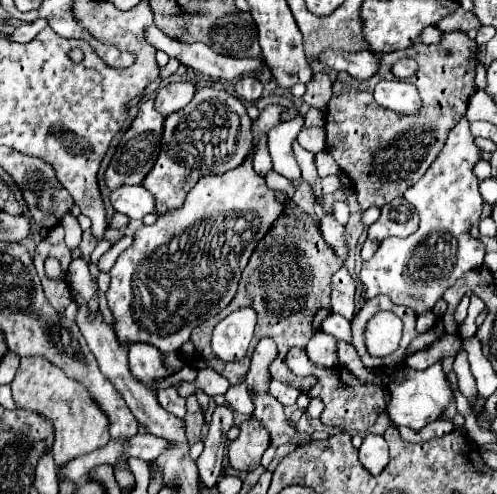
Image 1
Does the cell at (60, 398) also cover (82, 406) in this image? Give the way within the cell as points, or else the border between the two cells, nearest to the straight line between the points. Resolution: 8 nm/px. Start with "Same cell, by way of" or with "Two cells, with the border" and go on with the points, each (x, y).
Same cell, by way of (72, 396)

